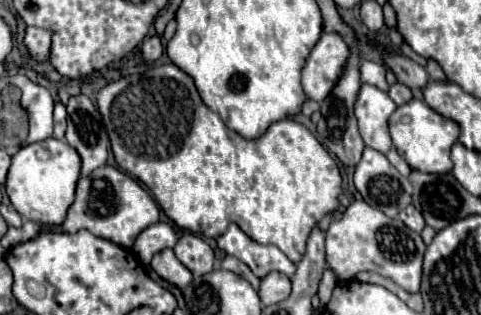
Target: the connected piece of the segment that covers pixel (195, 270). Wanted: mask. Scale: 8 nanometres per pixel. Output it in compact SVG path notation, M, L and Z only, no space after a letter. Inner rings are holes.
M185 233L177 245L173 247L177 259L193 273L193 275L205 275L213 271L213 249L197 235Z

